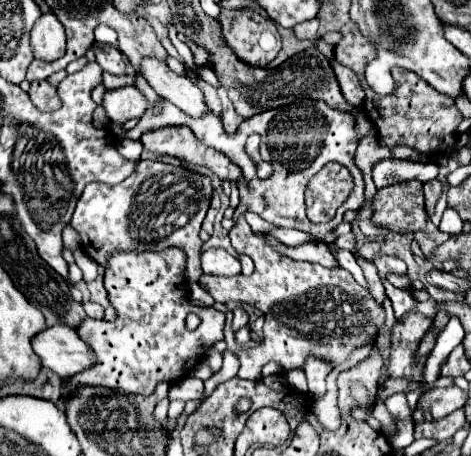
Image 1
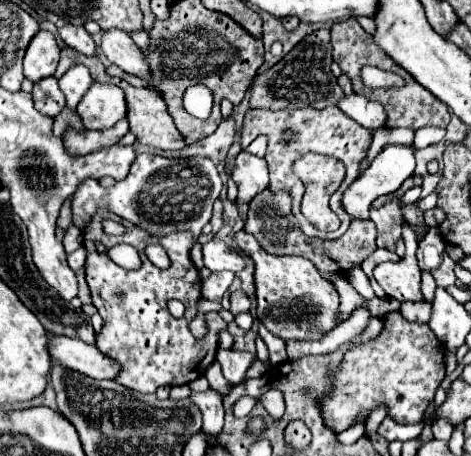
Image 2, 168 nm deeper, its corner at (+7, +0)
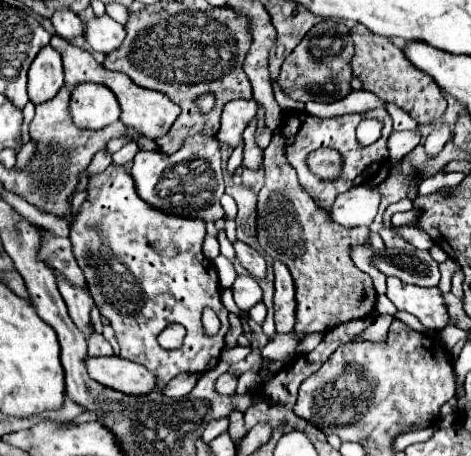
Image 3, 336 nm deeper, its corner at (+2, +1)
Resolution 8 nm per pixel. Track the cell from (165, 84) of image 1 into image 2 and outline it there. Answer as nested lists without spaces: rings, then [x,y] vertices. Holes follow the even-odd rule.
[[[119,29],[103,31],[101,51],[113,65],[121,67],[125,73],[137,75],[145,81],[149,81],[153,77],[153,71],[149,69],[149,61],[145,61],[145,53],[123,31],[119,31]]]

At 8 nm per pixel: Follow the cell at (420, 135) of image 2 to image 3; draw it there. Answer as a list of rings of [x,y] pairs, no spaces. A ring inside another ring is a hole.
[[[386,102],[386,110],[388,110],[388,114],[390,114],[392,120],[394,120],[394,130],[414,130],[414,128],[418,126],[404,110],[398,108],[396,104]]]

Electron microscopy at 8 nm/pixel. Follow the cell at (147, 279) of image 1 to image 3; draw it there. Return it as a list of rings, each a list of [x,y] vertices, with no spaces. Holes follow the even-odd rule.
[[[110,164],[104,172],[88,176],[88,196],[82,202],[78,214],[70,220],[70,242],[78,266],[82,268],[88,290],[100,310],[116,332],[120,344],[120,356],[146,366],[158,376],[158,386],[166,386],[180,372],[208,372],[220,360],[224,348],[224,334],[228,332],[228,310],[220,302],[220,282],[216,266],[204,258],[202,242],[206,236],[206,224],[202,220],[186,220],[182,216],[170,216],[150,208],[138,196],[134,178],[124,166]],[[210,306],[220,318],[220,330],[214,336],[206,336],[202,326],[202,310]],[[168,324],[182,324],[186,328],[184,344],[178,350],[164,350],[158,344],[158,334]]]

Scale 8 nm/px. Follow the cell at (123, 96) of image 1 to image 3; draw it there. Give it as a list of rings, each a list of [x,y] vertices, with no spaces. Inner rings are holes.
[[[78,84],[70,92],[70,114],[78,128],[100,130],[120,118],[120,106],[112,90],[102,84]]]

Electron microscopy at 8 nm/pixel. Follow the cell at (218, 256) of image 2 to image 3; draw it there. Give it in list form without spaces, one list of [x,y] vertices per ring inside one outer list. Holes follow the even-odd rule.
[[[234,242],[234,250],[236,250],[236,256],[238,256],[238,260],[242,262],[242,266],[254,276],[254,278],[266,278],[266,260],[264,260],[264,256],[258,252],[258,250],[254,250],[254,248],[250,248],[248,244],[244,244],[244,242]]]

